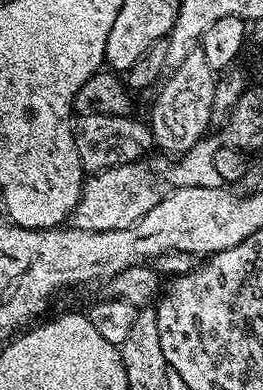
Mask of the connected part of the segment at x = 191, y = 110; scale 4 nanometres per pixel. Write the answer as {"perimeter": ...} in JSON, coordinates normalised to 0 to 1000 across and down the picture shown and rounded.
{"perimeter":[[[760,128],[719,133],[715,146],[688,164],[665,167],[650,185],[605,218],[608,241],[578,277],[570,326],[589,377],[612,379],[612,392],[673,405],[715,390],[795,336],[791,315],[802,313],[806,297],[814,300],[814,241],[829,195]]]}

